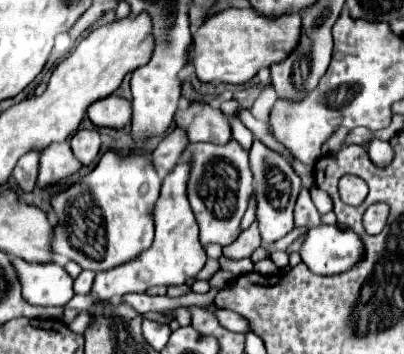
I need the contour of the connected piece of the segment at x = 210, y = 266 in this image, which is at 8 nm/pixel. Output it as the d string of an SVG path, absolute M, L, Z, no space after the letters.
M206 260L204 268L200 270L200 274L198 274L196 278L192 278L192 282L186 282L186 284L188 284L188 286L192 286L196 280L210 280L218 270L220 270L220 264L218 264L216 260Z

